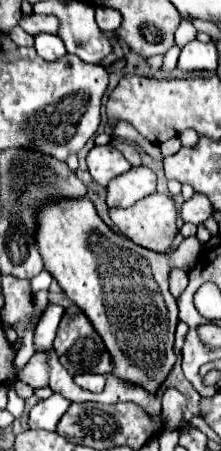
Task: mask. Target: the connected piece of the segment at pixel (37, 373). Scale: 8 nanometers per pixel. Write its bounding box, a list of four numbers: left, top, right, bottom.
[25,354,49,388]

